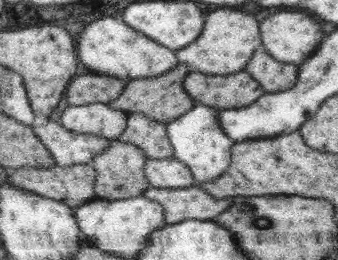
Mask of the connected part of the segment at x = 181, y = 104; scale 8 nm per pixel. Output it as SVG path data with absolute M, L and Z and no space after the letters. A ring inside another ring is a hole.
M179 63L175 68L162 75L128 80L123 92L115 100L108 103L109 108L125 111L128 114L140 112L161 123L170 123L172 120L179 118L184 112L191 110L197 104L185 92L182 85L182 82L189 73L188 66Z

